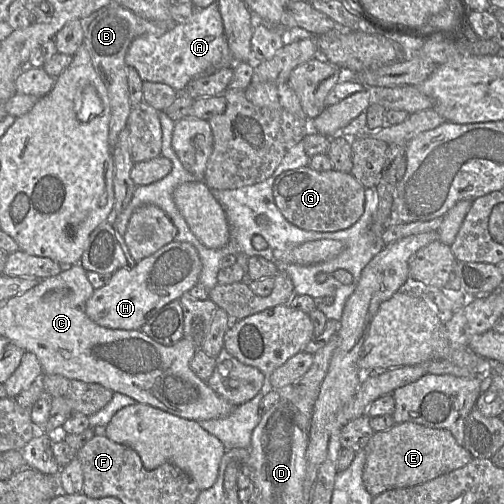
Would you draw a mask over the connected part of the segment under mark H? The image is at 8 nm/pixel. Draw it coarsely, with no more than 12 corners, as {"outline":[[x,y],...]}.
{"outline":[[172,241],[94,290],[86,315],[139,330],[197,285],[194,246]]}

